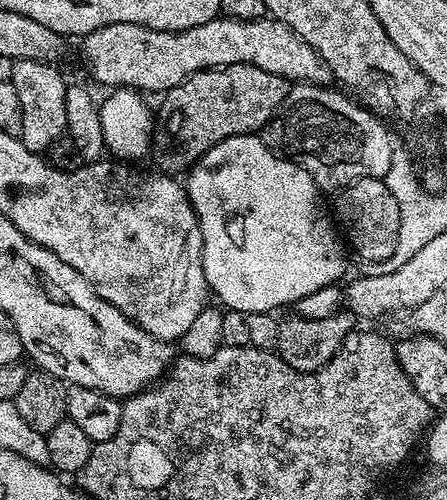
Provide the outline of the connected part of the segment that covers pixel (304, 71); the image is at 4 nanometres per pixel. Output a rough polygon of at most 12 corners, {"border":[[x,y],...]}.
{"border":[[272,16],[186,30],[107,24],[80,39],[108,88],[164,92],[251,64],[324,86],[328,66]]}

